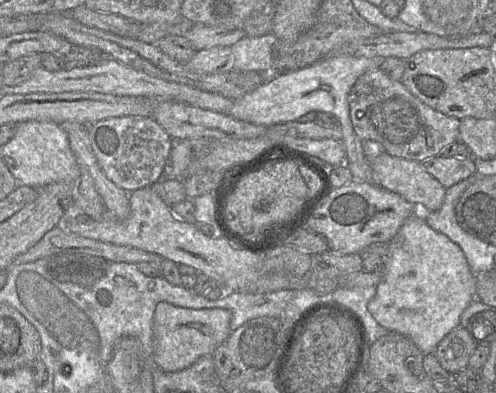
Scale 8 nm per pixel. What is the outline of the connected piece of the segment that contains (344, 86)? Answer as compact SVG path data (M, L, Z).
M325 57L324 59L303 69L284 74L278 74L274 77L274 79L268 79L255 90L247 93L238 100L234 100L234 105L229 115L235 119L247 123L271 127L282 123L296 121L298 118L309 112L330 113L336 116L339 121L340 141L343 144L346 155L345 165L351 171L353 176L352 181L373 184L372 169L362 150L364 142L356 135L352 126L348 96L358 78L370 70L380 68L381 62L384 59L385 58L380 57Z

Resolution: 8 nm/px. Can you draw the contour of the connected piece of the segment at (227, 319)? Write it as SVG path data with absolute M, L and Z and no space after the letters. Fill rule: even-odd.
M158 303L153 318L153 363L164 372L176 372L188 368L204 355L213 354L231 333L231 318L232 313L227 309L190 309Z

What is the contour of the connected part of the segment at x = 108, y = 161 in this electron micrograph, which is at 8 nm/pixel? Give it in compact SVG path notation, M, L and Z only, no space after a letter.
M111 117L91 124L87 132L101 169L118 187L132 192L162 179L172 149L172 138L152 117Z

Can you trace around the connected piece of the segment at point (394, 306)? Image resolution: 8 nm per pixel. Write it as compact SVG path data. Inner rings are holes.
M420 210L403 223L388 244L386 267L368 310L390 332L409 337L424 354L434 353L438 343L460 326L462 313L476 298L476 274L471 270L462 249L446 235L431 228L420 215Z

